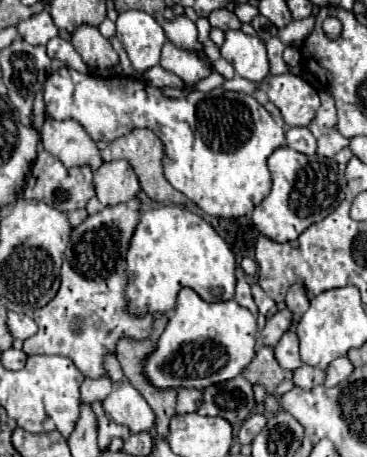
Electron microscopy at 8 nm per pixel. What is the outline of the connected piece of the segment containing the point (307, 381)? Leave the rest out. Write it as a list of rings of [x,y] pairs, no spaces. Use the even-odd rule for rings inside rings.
[[[302,365],[300,369],[294,371],[294,385],[310,391],[312,387],[318,387],[324,383],[326,373],[320,371],[318,367],[310,367],[310,365]]]

